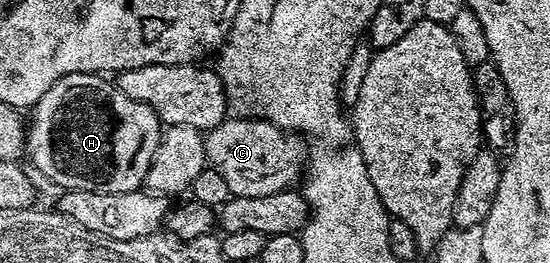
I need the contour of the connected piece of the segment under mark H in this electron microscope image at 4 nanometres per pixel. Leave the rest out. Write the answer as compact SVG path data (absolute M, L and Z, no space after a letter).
M99 73L95 74L74 74L66 78L59 78L56 83L49 88L49 90L42 96L42 100L38 100L36 102L36 105L31 107L30 115L32 114L32 122L31 118L30 121L27 123L26 126L26 154L27 157L32 157L32 163L31 165L37 170L38 172L42 172L49 178L50 180L54 180L60 187L62 187L64 190L89 190L90 192L102 192L103 194L117 194L118 192L130 192L131 190L138 190L141 189L145 185L146 179L148 177L148 169L150 168L150 164L154 160L154 152L158 148L158 144L160 143L160 135L162 133L162 123L158 115L155 114L155 112L146 105L145 103L140 103L138 100L131 99L130 96L125 94L124 91L120 91L117 83L115 81L110 80L110 82L107 82L107 77L101 76Z

